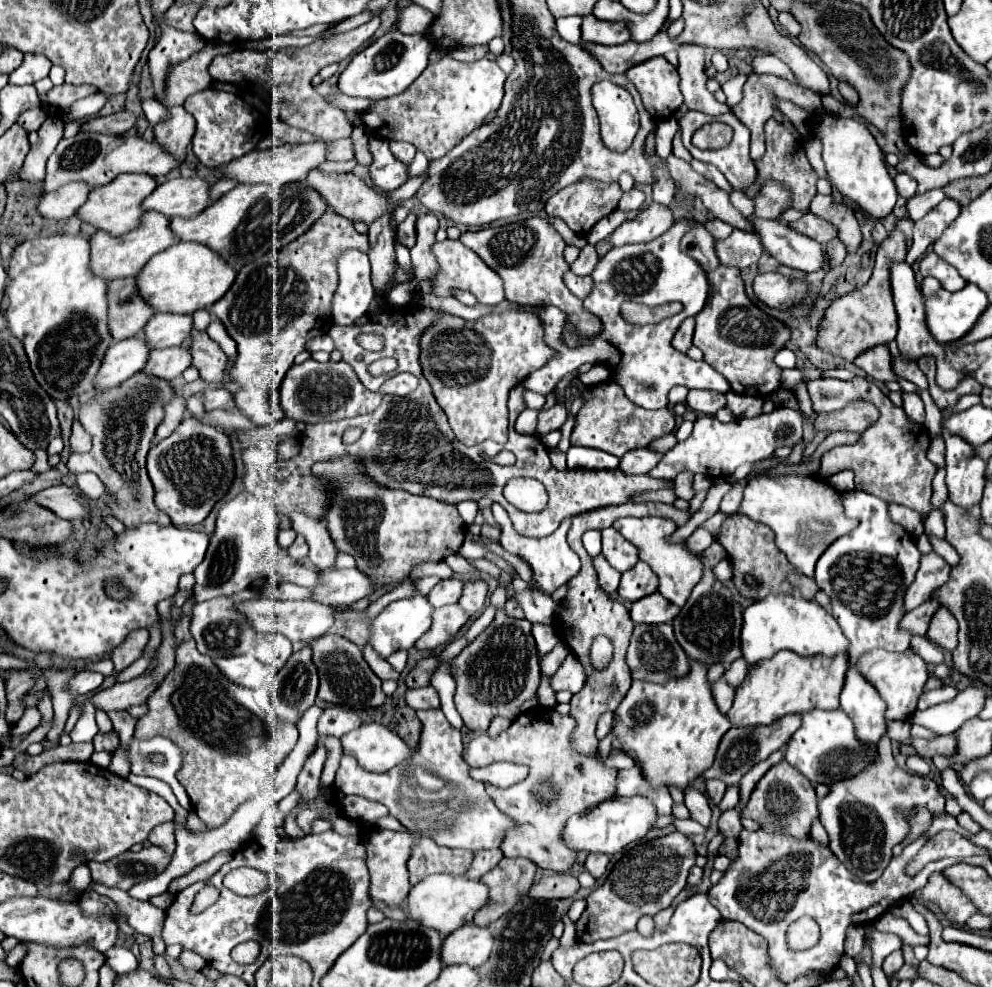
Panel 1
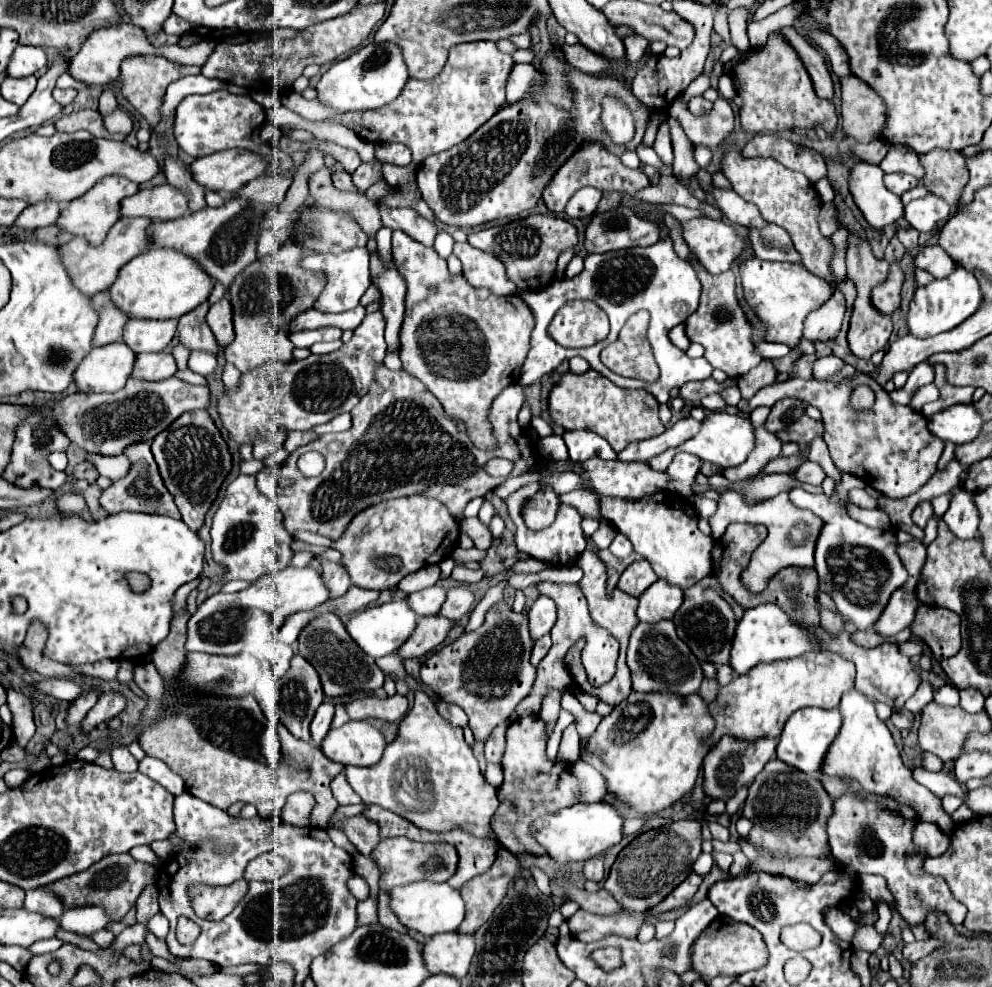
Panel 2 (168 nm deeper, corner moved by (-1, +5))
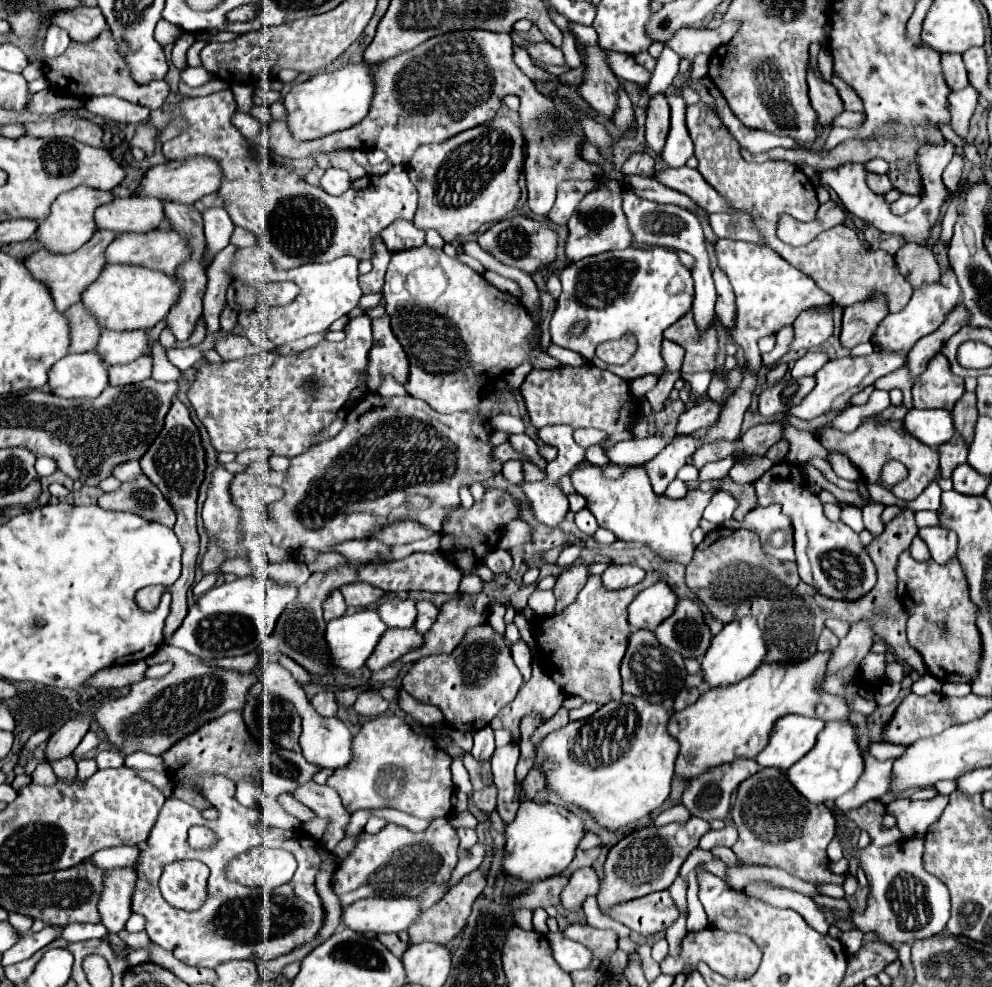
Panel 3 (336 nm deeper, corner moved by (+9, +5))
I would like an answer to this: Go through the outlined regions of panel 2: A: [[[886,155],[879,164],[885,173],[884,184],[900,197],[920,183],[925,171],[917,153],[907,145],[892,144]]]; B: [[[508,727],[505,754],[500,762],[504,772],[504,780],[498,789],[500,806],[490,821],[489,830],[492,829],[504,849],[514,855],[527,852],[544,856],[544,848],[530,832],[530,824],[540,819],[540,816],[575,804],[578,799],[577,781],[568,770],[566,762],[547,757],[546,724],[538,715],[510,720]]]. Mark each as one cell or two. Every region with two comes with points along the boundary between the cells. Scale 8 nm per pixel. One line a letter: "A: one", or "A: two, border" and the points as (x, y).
A: two, border (885, 173), (908, 173), (919, 181)
B: one

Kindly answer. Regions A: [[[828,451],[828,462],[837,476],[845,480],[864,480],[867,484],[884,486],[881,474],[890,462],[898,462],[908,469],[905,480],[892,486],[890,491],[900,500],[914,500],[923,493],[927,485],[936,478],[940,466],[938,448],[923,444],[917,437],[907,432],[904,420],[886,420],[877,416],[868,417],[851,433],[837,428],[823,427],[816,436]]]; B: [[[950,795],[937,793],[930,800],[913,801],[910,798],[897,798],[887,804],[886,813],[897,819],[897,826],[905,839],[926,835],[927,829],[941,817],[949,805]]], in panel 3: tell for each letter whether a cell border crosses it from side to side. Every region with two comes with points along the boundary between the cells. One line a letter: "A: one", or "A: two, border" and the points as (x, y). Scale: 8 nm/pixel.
A: two, border (828, 453), (843, 454), (858, 470), (862, 478)
B: one

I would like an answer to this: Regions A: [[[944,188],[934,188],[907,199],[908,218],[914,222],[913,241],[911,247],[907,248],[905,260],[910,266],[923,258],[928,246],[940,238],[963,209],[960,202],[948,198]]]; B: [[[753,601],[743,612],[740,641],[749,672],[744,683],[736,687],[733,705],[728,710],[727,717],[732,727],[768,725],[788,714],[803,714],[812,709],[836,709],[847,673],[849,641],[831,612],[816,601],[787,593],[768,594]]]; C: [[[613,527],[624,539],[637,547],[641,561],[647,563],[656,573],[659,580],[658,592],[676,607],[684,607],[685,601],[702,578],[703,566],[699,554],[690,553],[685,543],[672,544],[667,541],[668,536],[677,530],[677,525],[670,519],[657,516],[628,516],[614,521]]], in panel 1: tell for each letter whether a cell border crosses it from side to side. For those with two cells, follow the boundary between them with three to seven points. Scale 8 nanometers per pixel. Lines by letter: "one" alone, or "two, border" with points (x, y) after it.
A: two, border (947, 198), (941, 200), (914, 222)
B: two, border (845, 655), (841, 652), (833, 656), (800, 655), (788, 649), (781, 649), (749, 666)
C: one

